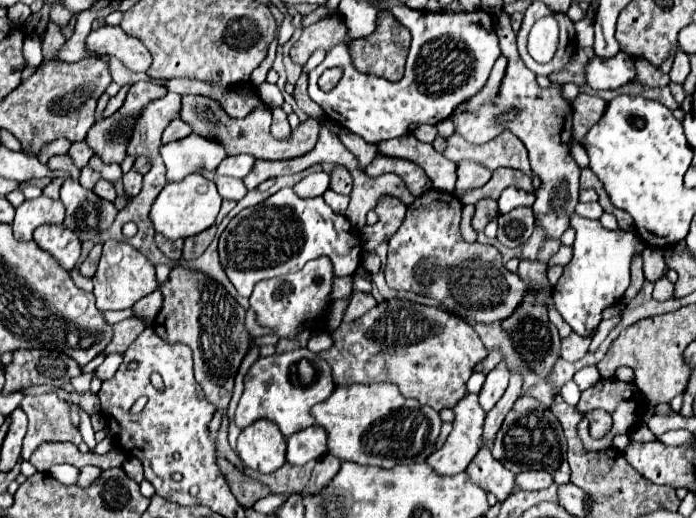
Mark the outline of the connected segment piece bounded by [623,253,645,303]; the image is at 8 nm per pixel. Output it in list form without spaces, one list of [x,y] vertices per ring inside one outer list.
[[[637,253],[633,257],[633,261],[631,261],[631,285],[629,285],[629,289],[626,290],[623,296],[626,303],[631,301],[639,293],[639,289],[641,289],[644,281],[642,255],[641,253]]]

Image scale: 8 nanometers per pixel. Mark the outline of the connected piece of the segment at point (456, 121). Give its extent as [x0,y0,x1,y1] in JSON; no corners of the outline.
[451,11,579,239]

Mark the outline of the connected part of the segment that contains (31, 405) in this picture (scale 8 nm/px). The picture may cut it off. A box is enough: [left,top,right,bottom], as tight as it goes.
[19,393,83,461]

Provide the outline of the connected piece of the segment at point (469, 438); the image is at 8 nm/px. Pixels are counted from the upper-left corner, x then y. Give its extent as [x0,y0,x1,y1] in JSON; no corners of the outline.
[427,393,487,475]

